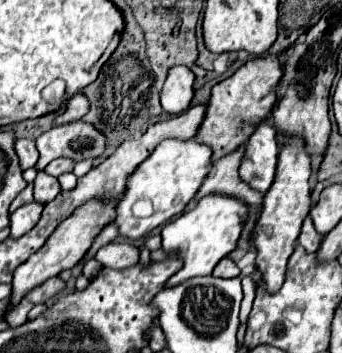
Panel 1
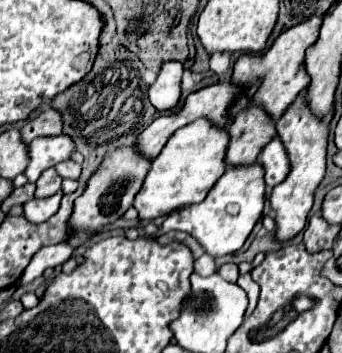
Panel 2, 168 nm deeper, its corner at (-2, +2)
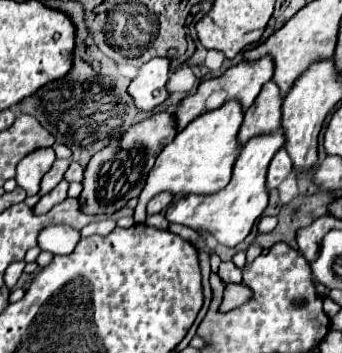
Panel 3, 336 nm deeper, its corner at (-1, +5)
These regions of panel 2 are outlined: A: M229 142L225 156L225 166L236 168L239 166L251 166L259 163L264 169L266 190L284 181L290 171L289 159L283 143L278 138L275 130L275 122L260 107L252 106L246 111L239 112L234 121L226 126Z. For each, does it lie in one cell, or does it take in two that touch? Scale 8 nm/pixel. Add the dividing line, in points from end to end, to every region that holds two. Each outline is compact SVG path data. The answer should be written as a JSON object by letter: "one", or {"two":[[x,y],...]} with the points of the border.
{"A":{"two":[[276,136],[274,135],[261,148],[257,155],[257,162]]}}

